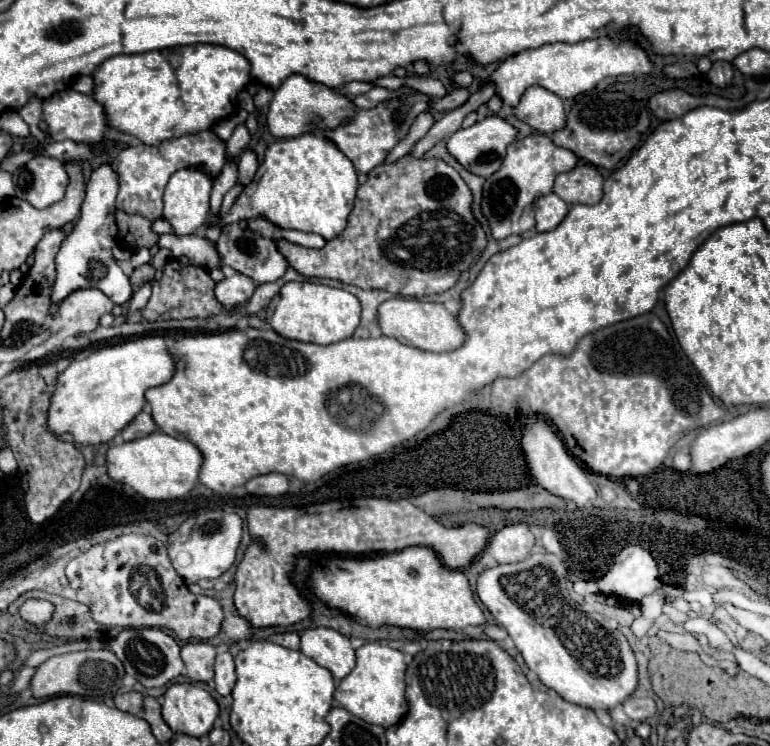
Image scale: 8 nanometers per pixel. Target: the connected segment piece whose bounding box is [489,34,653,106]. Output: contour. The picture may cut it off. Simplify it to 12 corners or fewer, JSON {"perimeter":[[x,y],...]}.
{"perimeter":[[615,34],[545,44],[501,62],[489,80],[515,106],[535,84],[559,98],[603,78],[649,74],[639,44]]}

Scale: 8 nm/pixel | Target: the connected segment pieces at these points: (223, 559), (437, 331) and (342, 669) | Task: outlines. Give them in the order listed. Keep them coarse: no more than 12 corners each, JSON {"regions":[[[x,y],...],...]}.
{"regions":[[[209,510],[169,534],[185,584],[215,580],[235,562],[241,518]],[[391,298],[377,308],[385,336],[429,352],[465,340],[439,302]],[[331,628],[303,630],[301,652],[337,682],[355,668],[349,638]]]}

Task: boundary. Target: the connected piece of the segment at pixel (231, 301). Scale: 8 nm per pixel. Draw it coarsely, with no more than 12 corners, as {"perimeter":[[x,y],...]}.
{"perimeter":[[233,274],[215,284],[225,308],[245,304],[255,282]]}

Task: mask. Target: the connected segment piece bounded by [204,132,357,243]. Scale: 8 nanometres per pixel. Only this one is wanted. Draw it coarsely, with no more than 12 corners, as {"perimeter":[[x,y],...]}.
{"perimeter":[[325,136],[277,140],[211,242],[265,218],[325,240],[347,224],[351,160]]}

